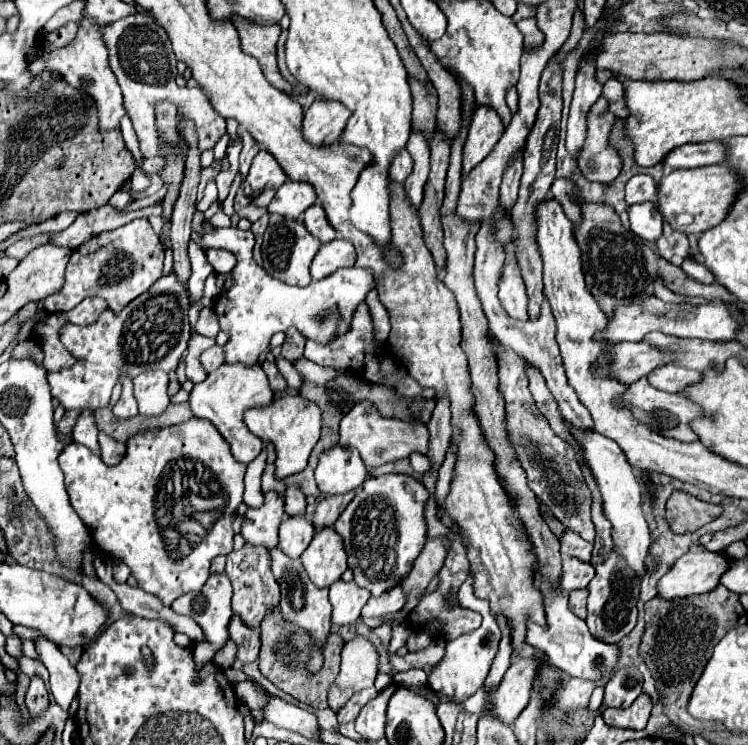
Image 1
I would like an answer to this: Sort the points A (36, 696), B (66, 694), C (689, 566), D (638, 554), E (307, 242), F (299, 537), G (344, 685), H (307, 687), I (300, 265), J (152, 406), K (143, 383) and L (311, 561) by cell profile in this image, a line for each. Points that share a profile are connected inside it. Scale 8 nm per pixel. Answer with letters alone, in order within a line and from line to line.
A
B
C
D
E I
F
G
H
J K
L

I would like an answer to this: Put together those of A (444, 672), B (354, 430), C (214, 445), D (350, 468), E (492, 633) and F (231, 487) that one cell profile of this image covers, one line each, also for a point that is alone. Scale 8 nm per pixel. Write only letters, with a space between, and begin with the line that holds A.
A E
B
C F
D

